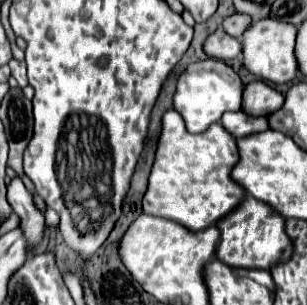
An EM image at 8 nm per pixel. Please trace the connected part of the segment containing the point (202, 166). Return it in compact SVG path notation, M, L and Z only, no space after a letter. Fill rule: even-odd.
M175 109L161 117L161 135L155 161L149 173L149 185L143 197L143 213L167 217L191 231L201 231L231 213L243 199L243 189L231 179L231 167L237 163L235 139L227 135L221 123L213 123L203 133L189 133Z

